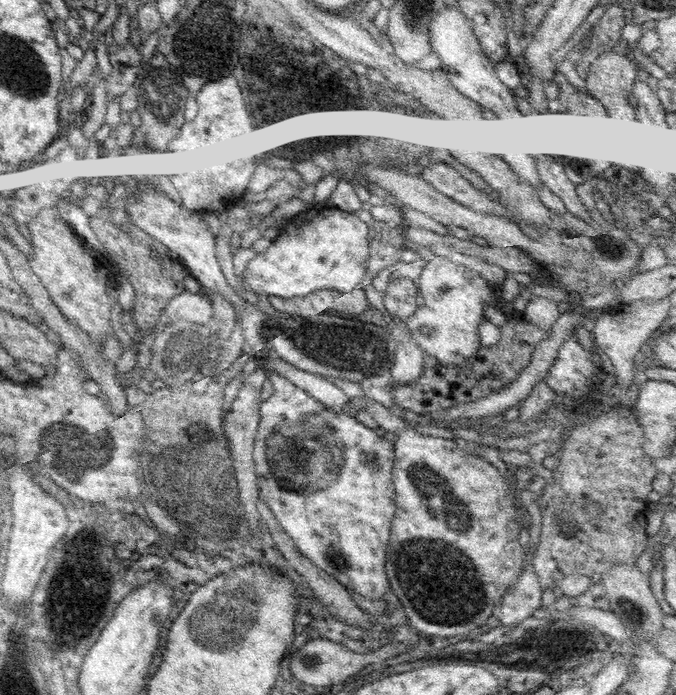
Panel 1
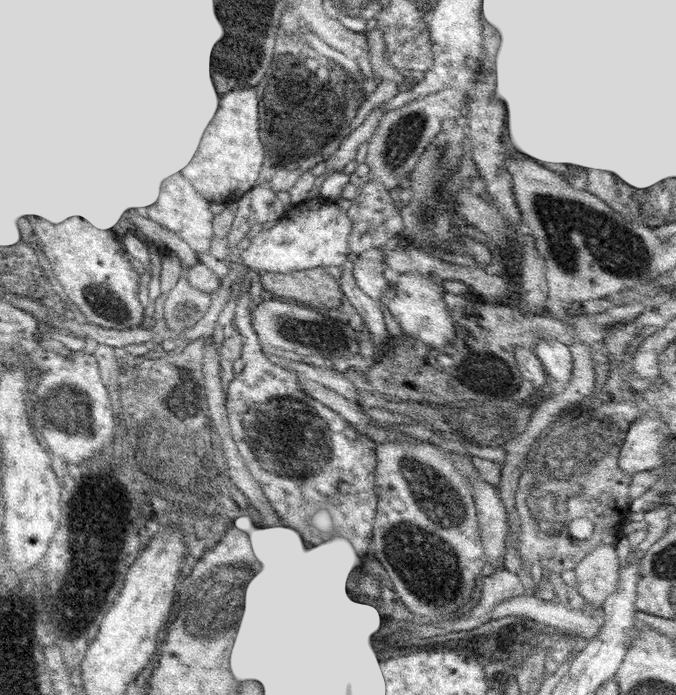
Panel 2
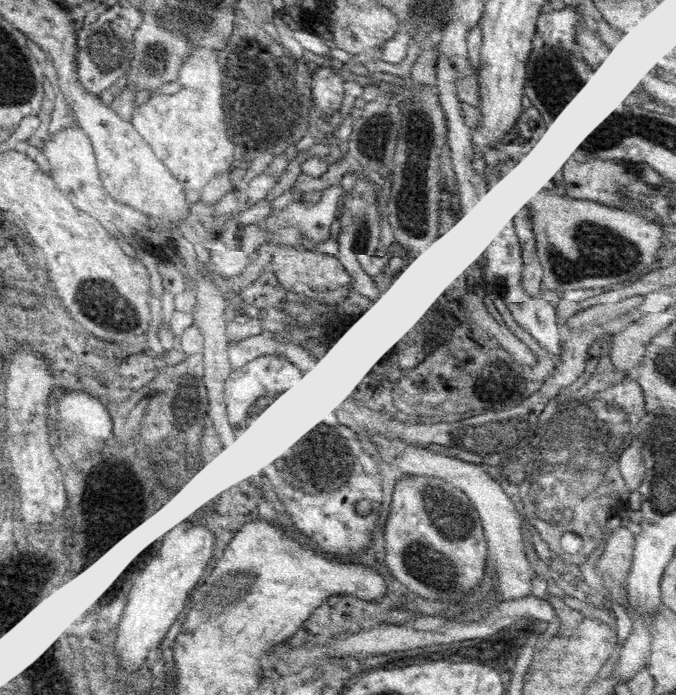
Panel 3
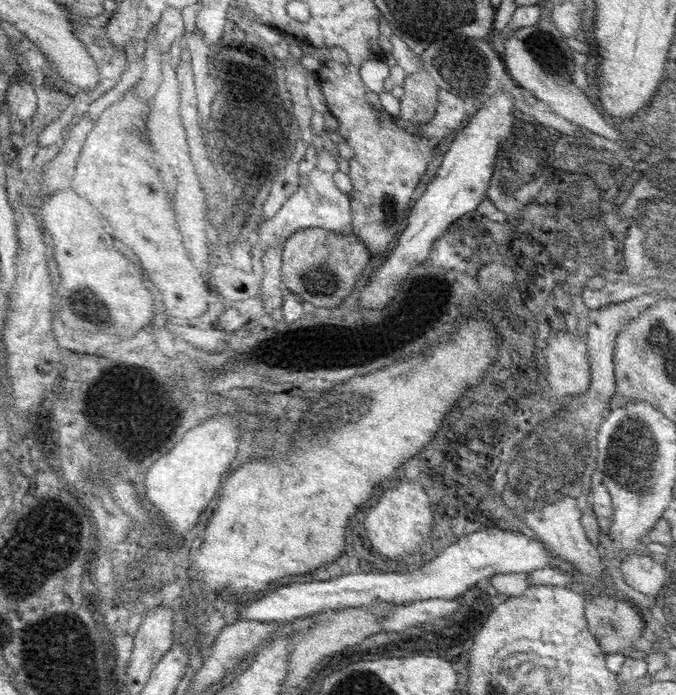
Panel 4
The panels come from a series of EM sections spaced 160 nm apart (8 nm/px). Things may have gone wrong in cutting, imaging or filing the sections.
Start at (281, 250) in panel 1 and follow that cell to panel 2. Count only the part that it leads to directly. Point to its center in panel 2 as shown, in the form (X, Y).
(309, 235)

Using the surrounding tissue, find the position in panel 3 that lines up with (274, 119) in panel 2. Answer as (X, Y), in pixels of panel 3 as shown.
(247, 96)

